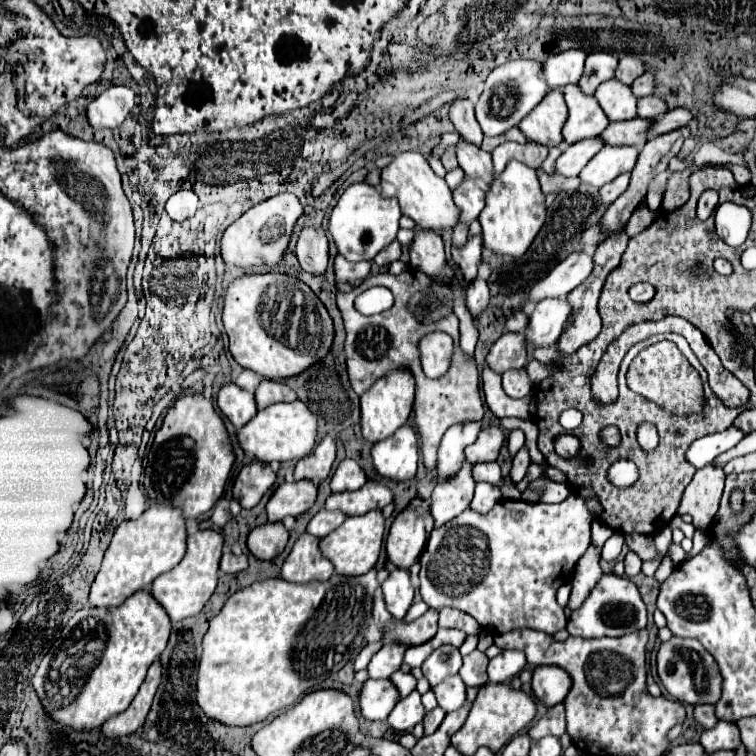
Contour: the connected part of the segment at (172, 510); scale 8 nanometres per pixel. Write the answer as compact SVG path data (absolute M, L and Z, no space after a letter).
M163 503L151 505L141 517L123 521L117 527L111 545L105 551L101 569L91 585L89 603L95 607L121 605L135 591L149 587L155 581L155 577L171 571L183 559L185 551L187 551L187 529L181 509Z

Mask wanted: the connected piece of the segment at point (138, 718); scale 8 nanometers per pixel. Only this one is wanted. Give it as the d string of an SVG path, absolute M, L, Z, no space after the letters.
M157 659L149 667L149 673L147 673L139 693L131 701L131 705L121 715L115 715L115 717L105 721L103 735L115 737L115 735L137 733L139 727L145 723L145 717L151 709L151 703L153 703L153 697L155 697L155 691L159 687L159 683L161 683L161 661Z

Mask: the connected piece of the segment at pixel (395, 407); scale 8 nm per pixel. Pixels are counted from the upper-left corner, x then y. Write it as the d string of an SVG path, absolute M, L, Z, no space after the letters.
M395 369L389 375L383 375L375 381L373 387L369 387L367 393L361 395L361 427L363 437L369 443L377 443L387 439L391 433L395 433L397 427L401 427L411 411L413 411L413 399L415 399L415 379L411 371Z

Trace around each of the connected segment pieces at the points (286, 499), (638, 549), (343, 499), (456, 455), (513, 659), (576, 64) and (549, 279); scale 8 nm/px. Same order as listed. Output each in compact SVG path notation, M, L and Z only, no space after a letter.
M285 481L267 501L269 521L283 521L287 515L297 517L305 513L317 497L317 487L311 481Z
M627 533L627 535L625 535L625 543L627 543L627 547L629 547L631 551L635 551L643 561L657 557L657 549L655 549L653 541L651 541L647 535Z
M367 481L361 489L357 491L345 491L345 493L333 493L325 507L327 509L341 509L349 517L353 515L365 515L371 509L381 509L393 501L393 493L389 487L377 483L377 481Z
M465 421L465 423L455 423L449 427L449 431L443 437L443 443L439 445L439 459L437 459L437 469L439 477L451 477L455 471L459 471L463 463L463 449L471 443L477 441L481 433L481 421Z
M503 651L495 659L489 661L489 683L507 683L515 675L525 669L525 653L523 651Z
M569 49L559 55L551 55L543 63L543 77L549 87L565 87L567 83L577 83L583 75L587 53L581 49Z
M575 251L533 287L531 301L539 301L545 297L567 297L569 291L573 291L591 275L591 271L593 255L587 251Z

